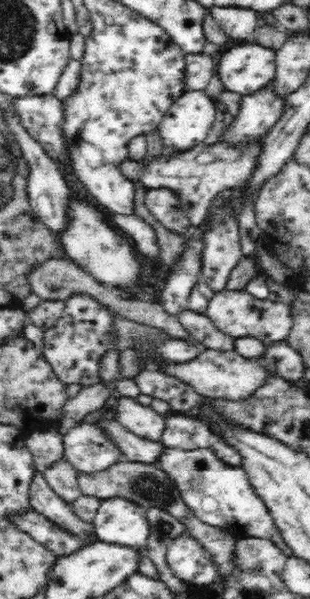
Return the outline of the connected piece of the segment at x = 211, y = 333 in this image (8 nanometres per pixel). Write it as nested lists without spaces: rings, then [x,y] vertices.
[[[186,309],[177,316],[184,328],[204,347],[215,350],[233,349],[234,339],[231,335],[219,331],[205,313]]]

